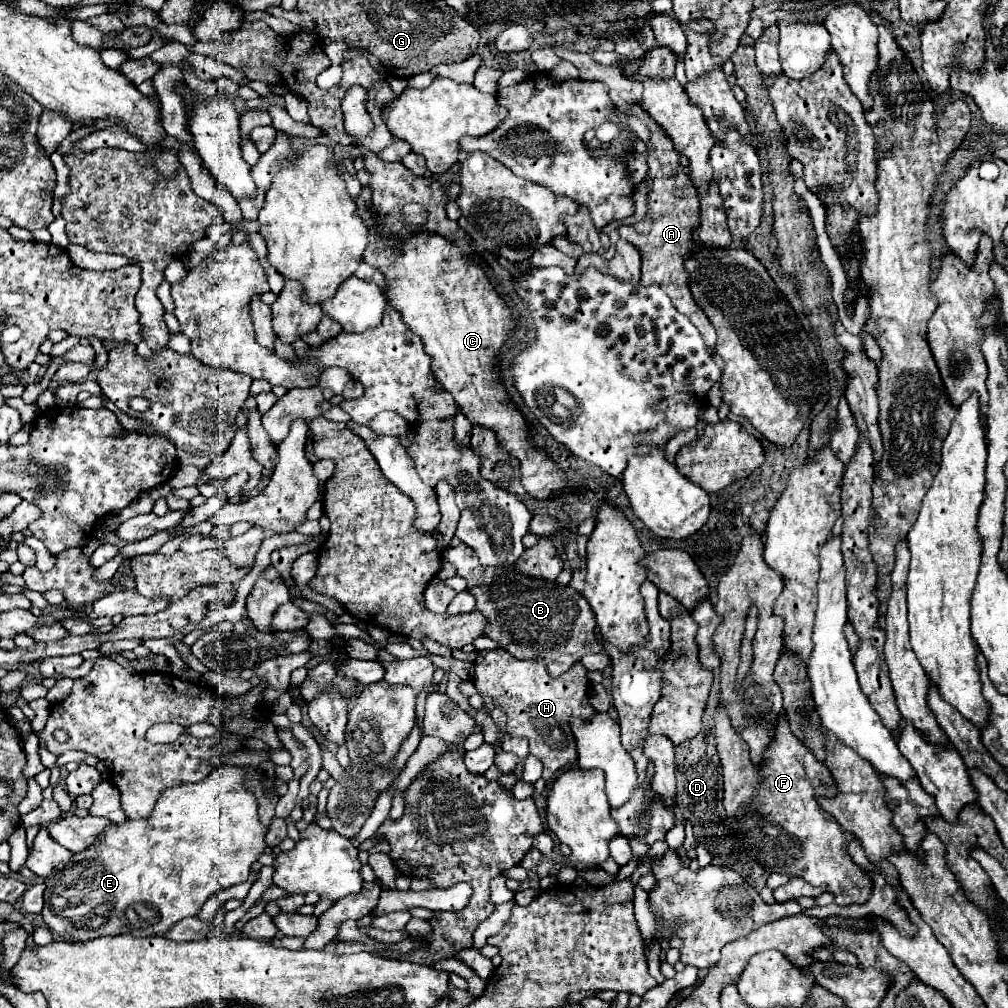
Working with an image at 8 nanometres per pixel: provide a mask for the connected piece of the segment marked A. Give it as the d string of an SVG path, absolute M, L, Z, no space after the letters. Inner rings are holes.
M633 103L629 107L629 115L641 119L651 131L651 139L649 139L651 147L647 147L647 151L645 151L645 159L649 165L645 183L649 189L647 191L647 217L651 221L651 231L647 235L637 233L637 231L621 231L621 237L627 239L629 243L633 243L641 253L641 281L645 281L645 285L657 283L671 297L671 303L675 305L675 309L691 319L691 323L703 335L709 351L713 353L713 347L717 343L715 327L709 323L709 319L701 311L701 307L693 301L689 285L687 285L689 275L683 267L683 259L689 253L689 247L693 245L693 229L697 227L697 221L699 221L697 189L691 183L689 175L685 173L683 165L679 163L679 153L675 151L675 147L673 147L671 139L665 135L665 131L661 131L661 127L637 103Z

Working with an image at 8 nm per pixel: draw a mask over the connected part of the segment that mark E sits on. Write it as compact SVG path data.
M221 765L203 783L179 785L167 789L149 821L131 821L109 825L105 837L93 847L77 853L71 863L57 865L45 877L45 907L41 917L45 925L63 941L83 943L97 937L133 933L137 937L163 935L185 917L195 917L201 905L217 891L243 883L251 865L259 859L265 845L265 833L257 815L253 793L245 791L239 767Z

